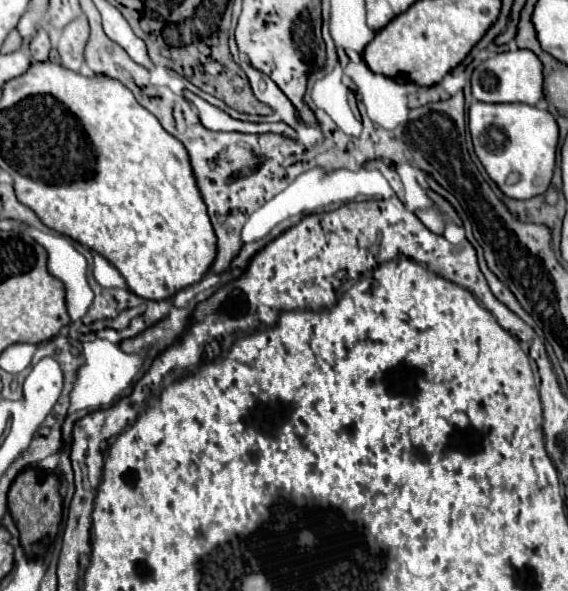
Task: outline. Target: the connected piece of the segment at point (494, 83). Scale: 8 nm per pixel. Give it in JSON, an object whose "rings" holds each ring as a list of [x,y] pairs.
{"rings":[[[517,49],[499,53],[479,67],[475,67],[471,75],[471,93],[477,101],[483,103],[527,103],[535,105],[543,97],[543,73],[541,61],[533,51]]]}

